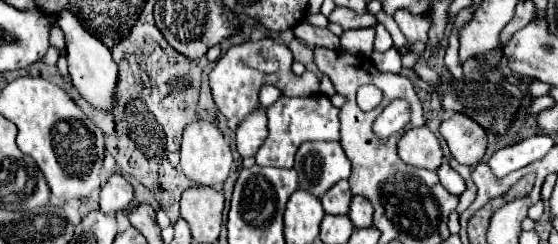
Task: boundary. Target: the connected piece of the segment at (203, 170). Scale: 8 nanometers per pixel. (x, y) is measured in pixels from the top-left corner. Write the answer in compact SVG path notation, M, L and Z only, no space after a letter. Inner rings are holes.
M198 119L184 129L182 149L180 149L180 165L182 165L184 175L198 185L214 187L216 183L226 181L230 167L232 167L232 151L230 151L228 141L224 139L224 135L218 131L218 127L214 123Z

